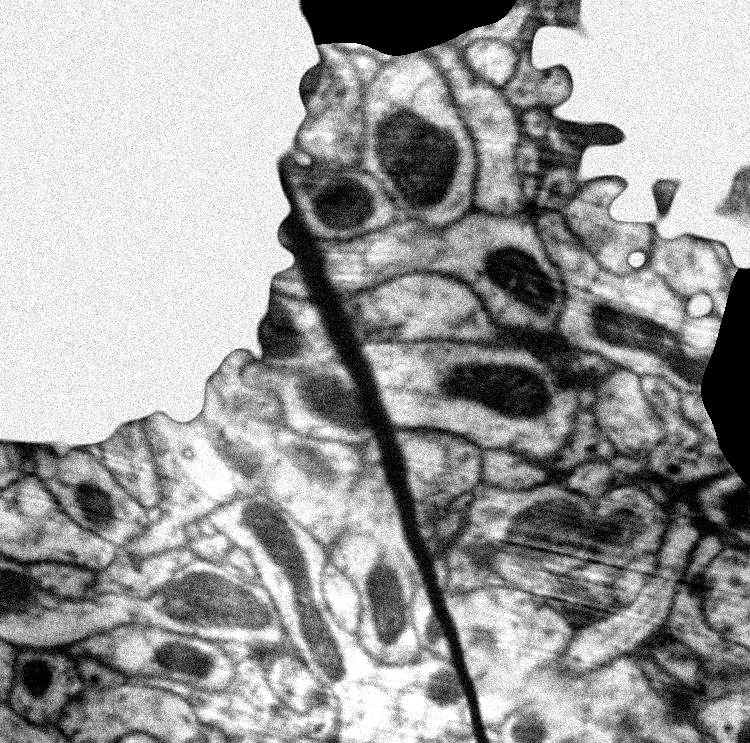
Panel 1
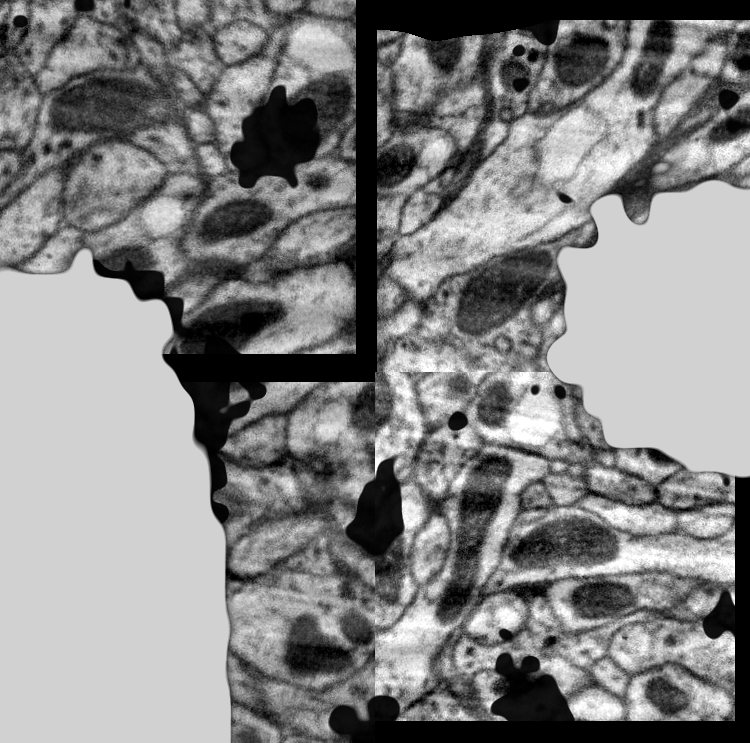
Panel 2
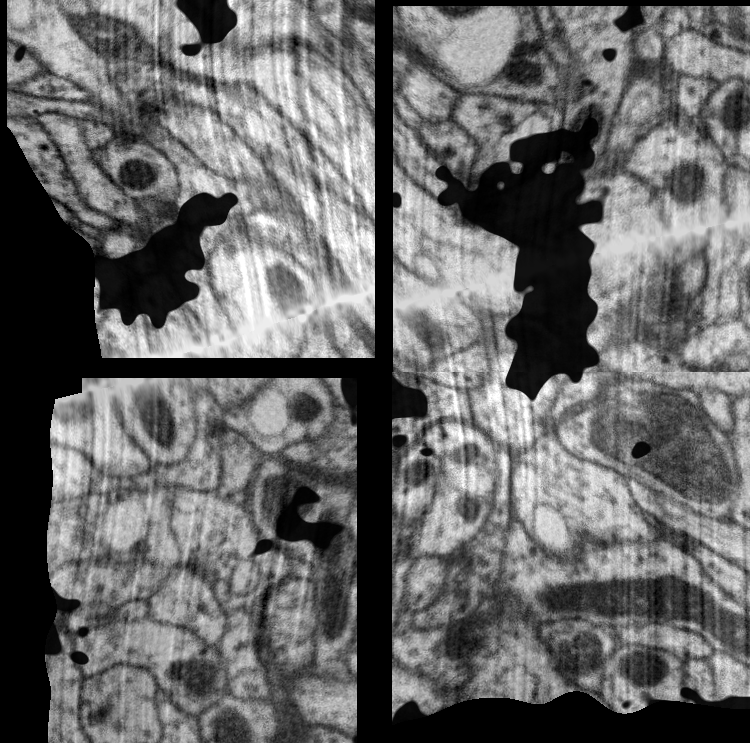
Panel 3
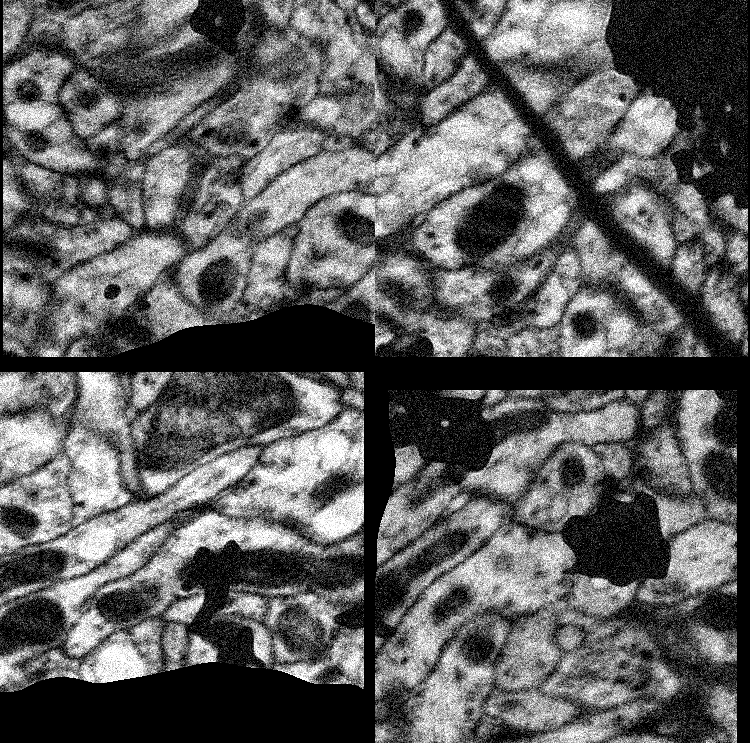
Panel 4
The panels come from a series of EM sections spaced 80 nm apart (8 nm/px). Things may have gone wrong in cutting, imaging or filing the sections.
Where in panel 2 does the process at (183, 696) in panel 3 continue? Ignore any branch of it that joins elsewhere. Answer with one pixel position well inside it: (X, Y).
(708, 649)

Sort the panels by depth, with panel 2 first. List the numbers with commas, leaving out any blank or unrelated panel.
2, 1, 4, 3

